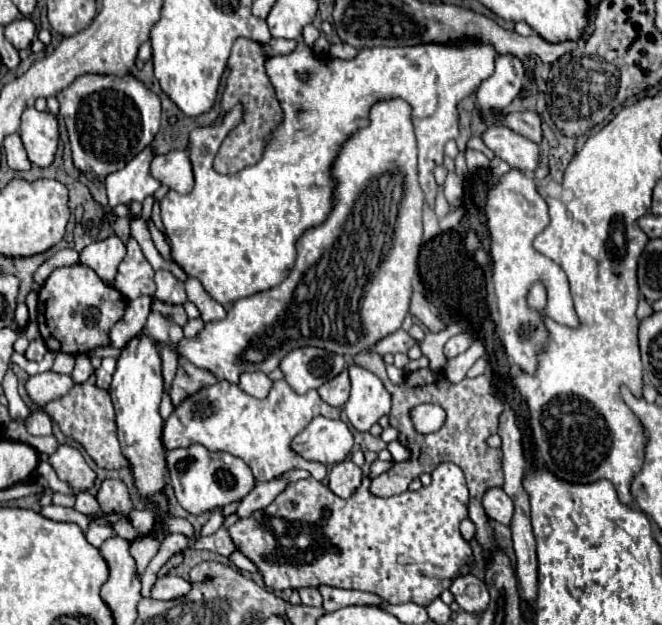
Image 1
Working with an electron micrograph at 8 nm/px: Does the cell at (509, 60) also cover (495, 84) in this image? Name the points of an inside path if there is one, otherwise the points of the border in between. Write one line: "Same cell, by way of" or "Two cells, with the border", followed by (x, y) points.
Same cell, by way of (506, 72)

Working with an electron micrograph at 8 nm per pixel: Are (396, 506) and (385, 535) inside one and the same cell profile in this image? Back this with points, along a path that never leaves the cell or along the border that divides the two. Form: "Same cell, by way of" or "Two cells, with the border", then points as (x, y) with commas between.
Same cell, by way of (391, 521), (382, 533)

